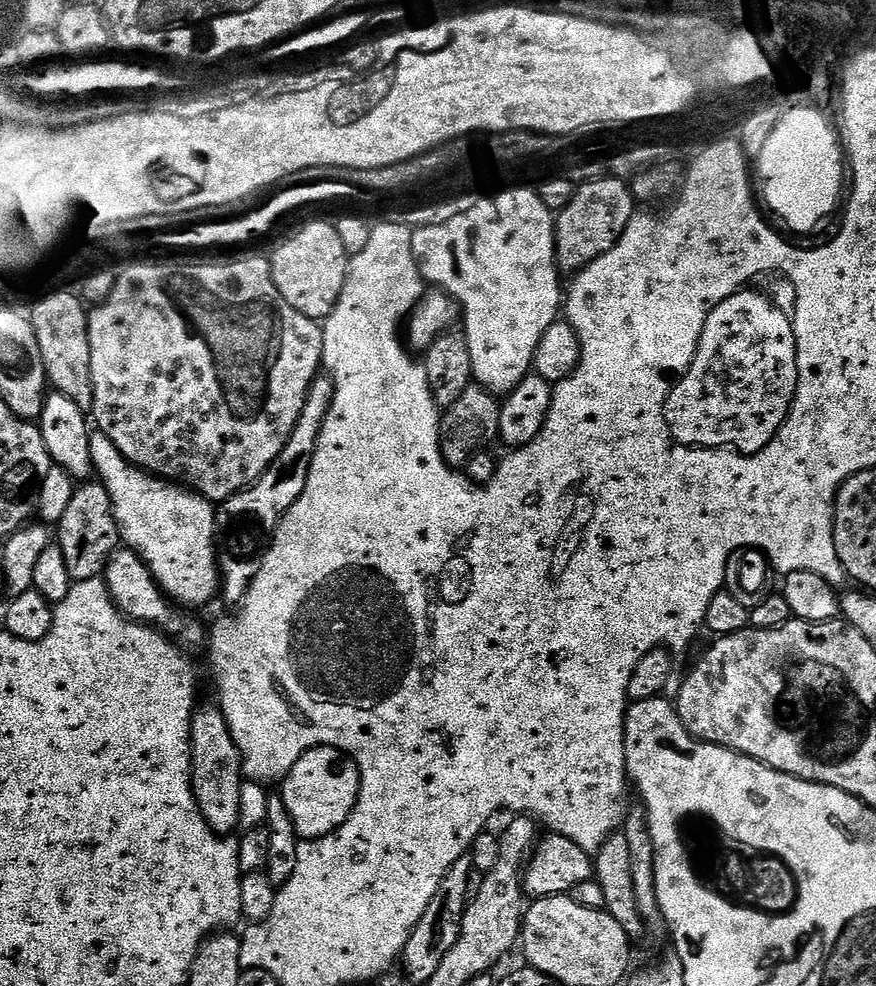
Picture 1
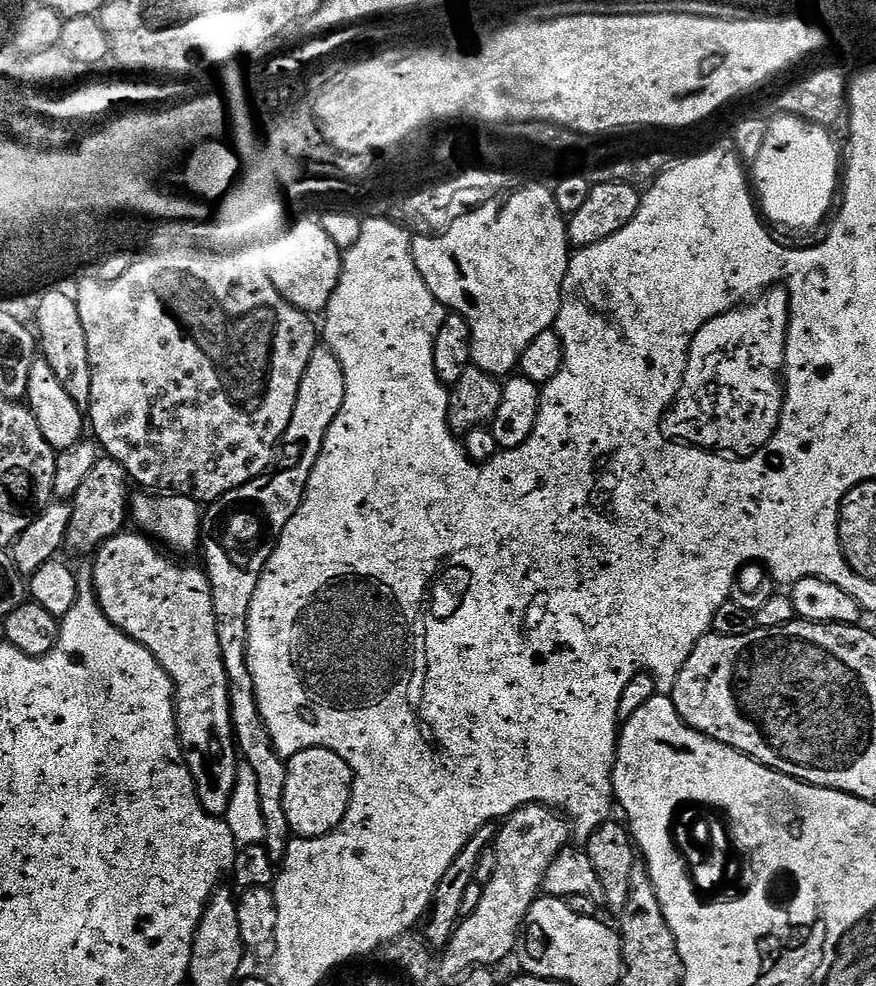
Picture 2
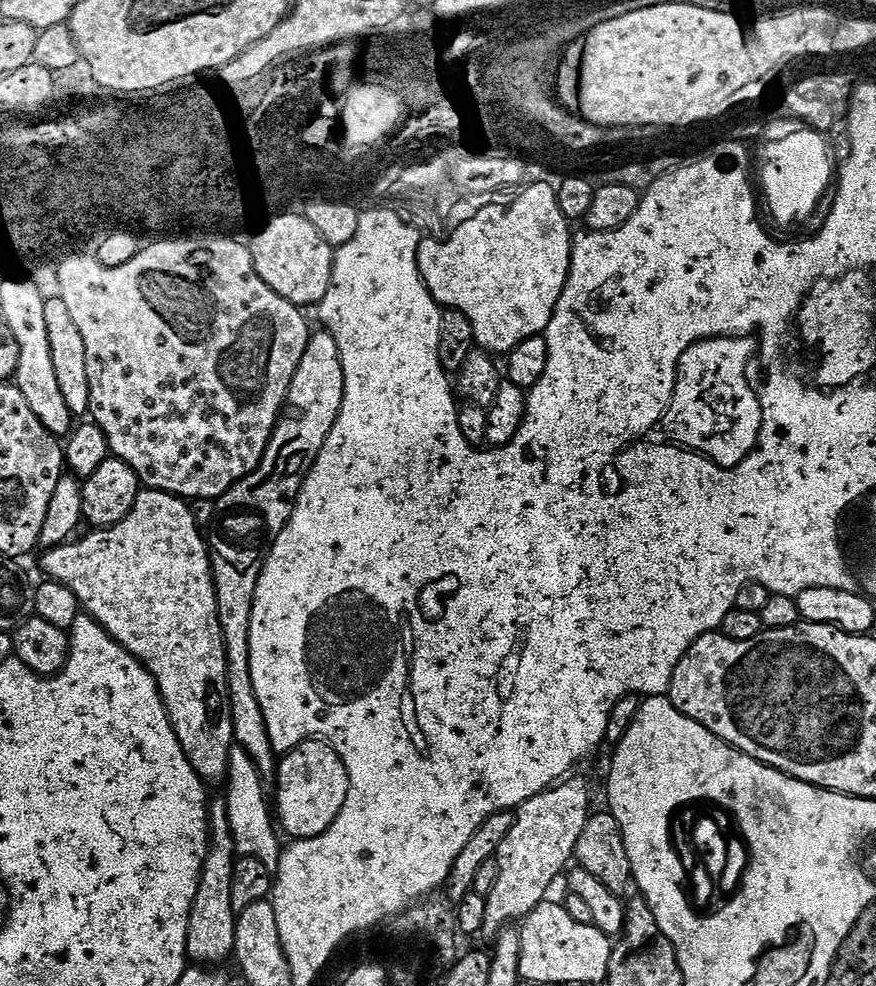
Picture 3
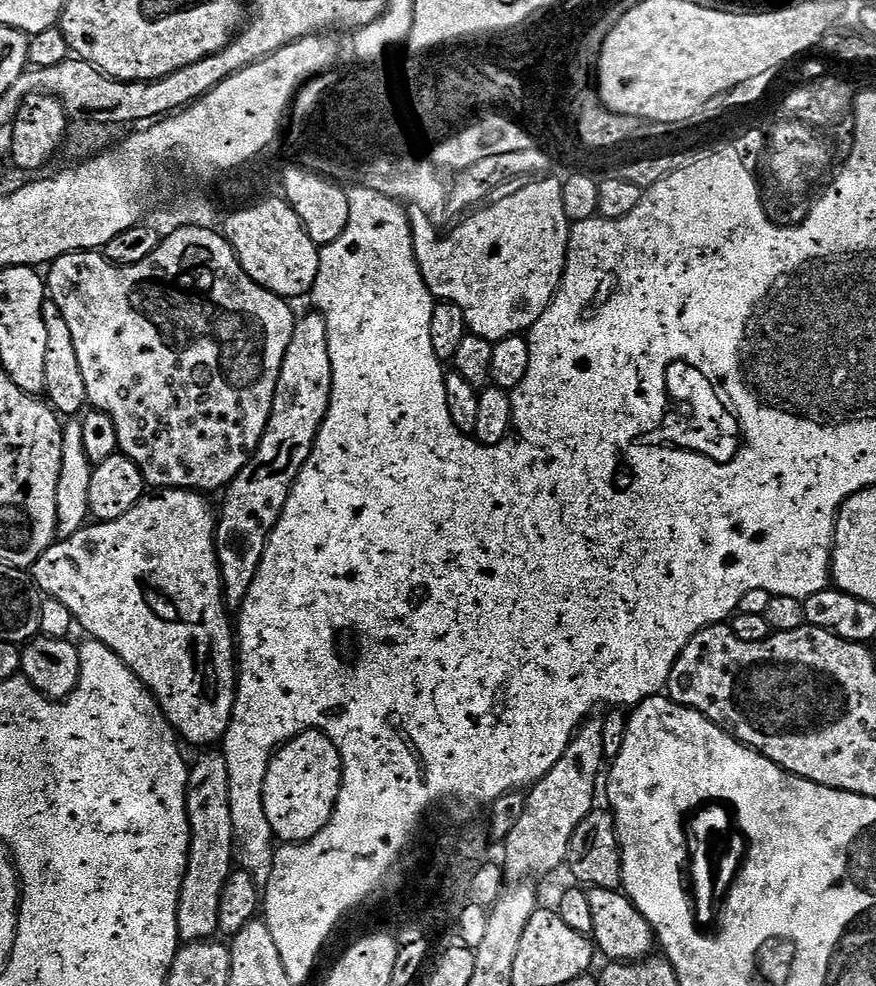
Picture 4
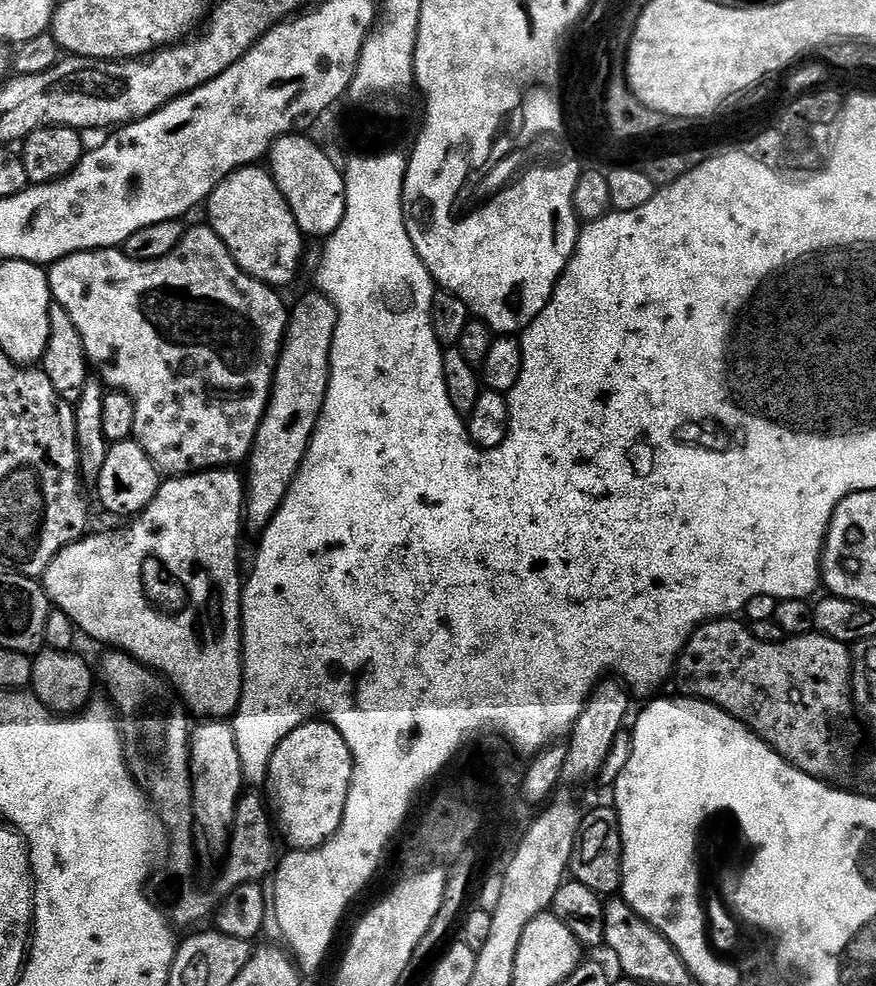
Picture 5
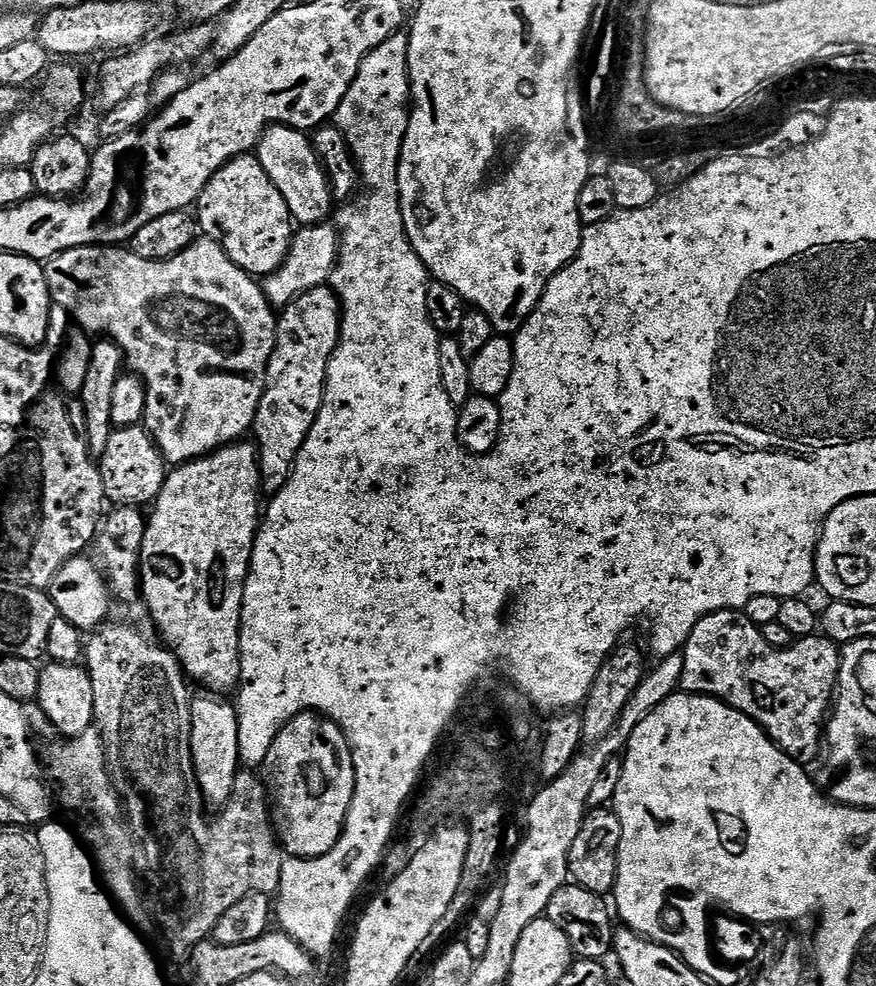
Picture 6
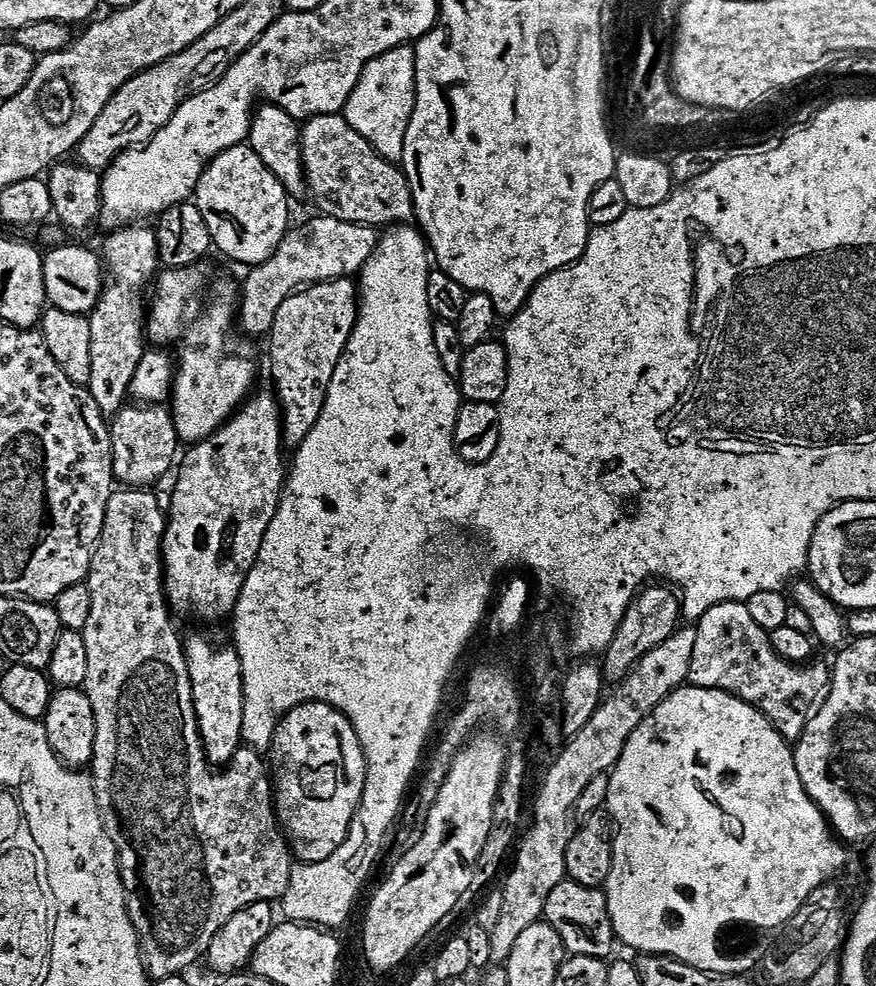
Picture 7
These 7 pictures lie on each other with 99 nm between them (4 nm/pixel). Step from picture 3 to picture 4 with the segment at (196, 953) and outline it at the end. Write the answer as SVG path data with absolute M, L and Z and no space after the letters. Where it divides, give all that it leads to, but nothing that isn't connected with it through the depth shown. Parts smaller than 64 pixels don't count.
M216 750L191 765L188 816L192 841L178 902L178 930L184 942L208 942L219 933L222 886L234 870L234 841L230 816L230 775L226 758Z

